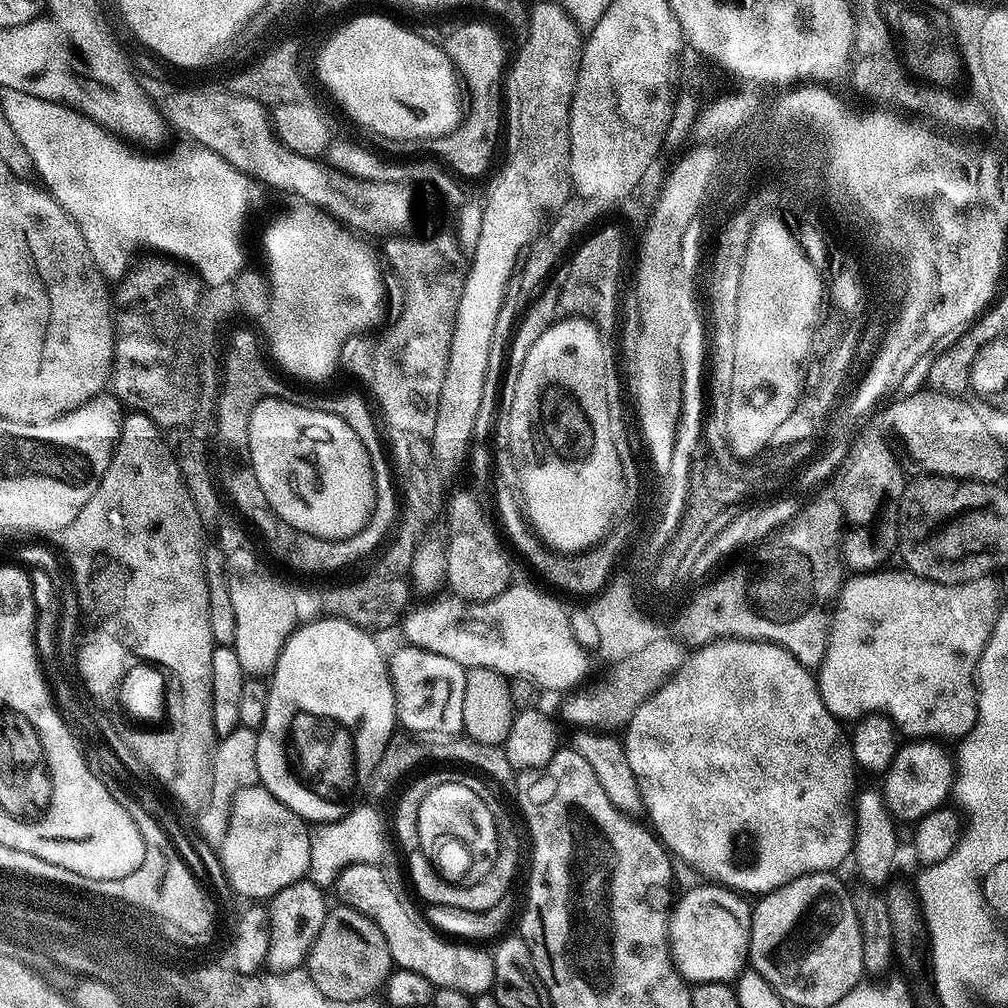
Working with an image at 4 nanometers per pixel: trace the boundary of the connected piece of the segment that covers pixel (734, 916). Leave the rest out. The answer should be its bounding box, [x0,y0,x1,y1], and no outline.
[668,882,752,985]

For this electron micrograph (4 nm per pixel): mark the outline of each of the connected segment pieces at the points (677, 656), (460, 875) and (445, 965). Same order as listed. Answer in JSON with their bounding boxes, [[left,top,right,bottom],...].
[[559,638,685,734],[418,784,496,882],[334,864,494,998]]

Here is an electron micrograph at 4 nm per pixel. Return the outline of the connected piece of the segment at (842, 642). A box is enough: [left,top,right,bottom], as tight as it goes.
[818,570,1005,741]

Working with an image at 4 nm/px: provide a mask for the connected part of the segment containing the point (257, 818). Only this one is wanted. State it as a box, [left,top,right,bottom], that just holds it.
[218,786,310,902]

